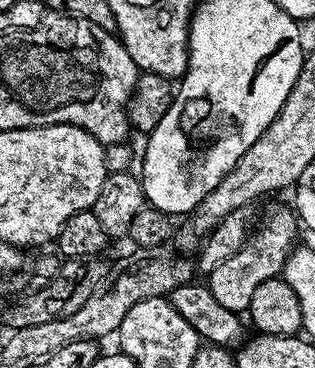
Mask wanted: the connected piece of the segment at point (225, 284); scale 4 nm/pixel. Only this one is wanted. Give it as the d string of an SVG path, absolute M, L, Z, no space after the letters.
M291 207L284 208L276 216L276 221L269 228L264 228L261 232L253 231L249 235L248 241L230 258L222 262L207 277L208 289L226 306L226 310L237 314L247 313L250 306L250 297L254 295L257 286L262 286L262 282L277 279L281 275L284 261L291 254L293 248L297 247L296 228L298 229L298 217Z

